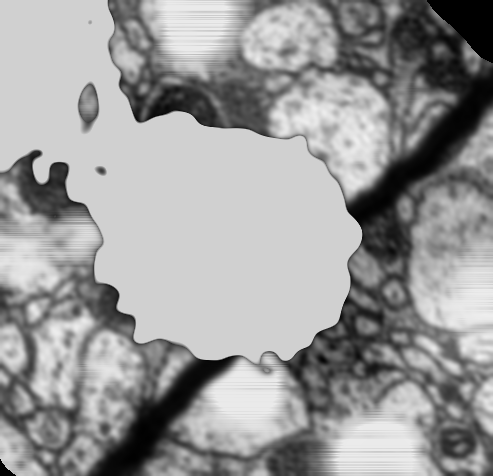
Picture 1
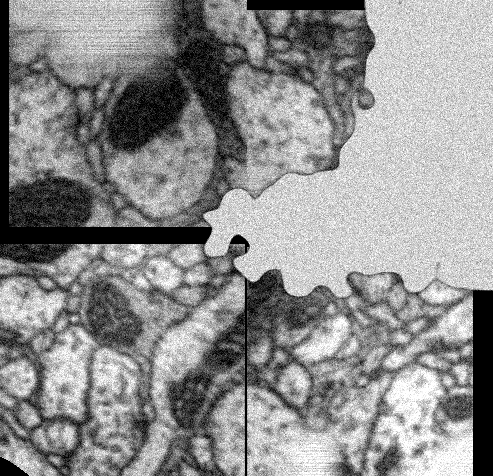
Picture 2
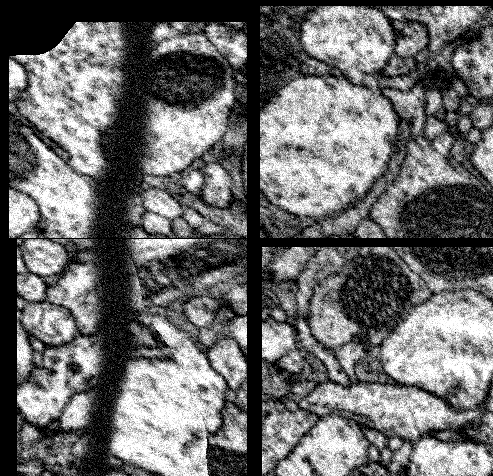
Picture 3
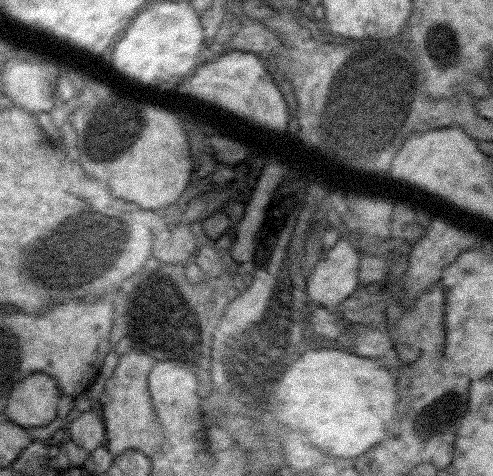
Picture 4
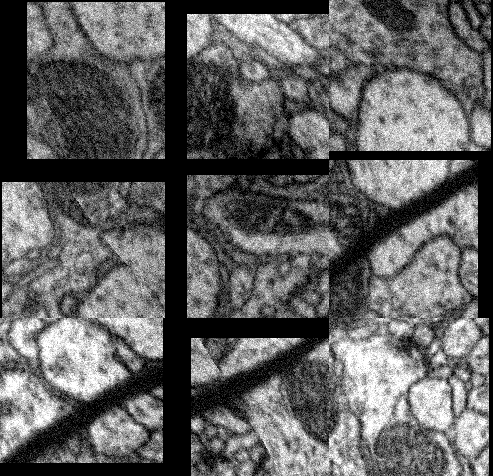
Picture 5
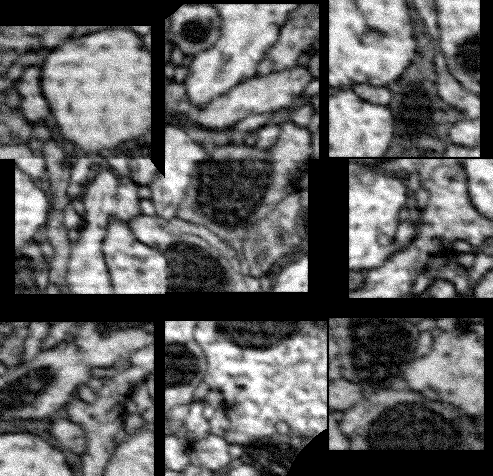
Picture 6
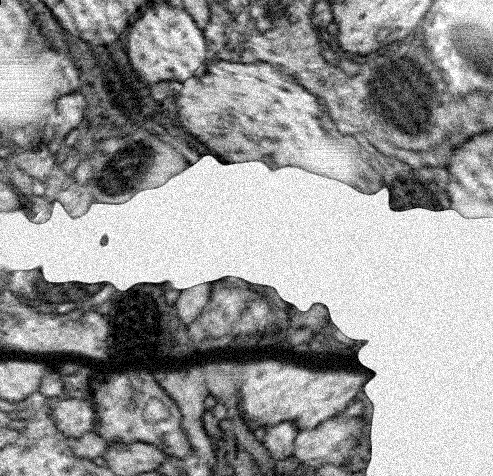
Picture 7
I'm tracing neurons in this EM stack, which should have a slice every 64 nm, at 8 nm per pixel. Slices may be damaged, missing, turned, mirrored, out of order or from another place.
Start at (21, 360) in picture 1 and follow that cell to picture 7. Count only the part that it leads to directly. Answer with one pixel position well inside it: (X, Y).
(73, 419)

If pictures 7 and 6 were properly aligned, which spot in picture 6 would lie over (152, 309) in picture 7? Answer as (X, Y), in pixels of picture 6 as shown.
(359, 362)

